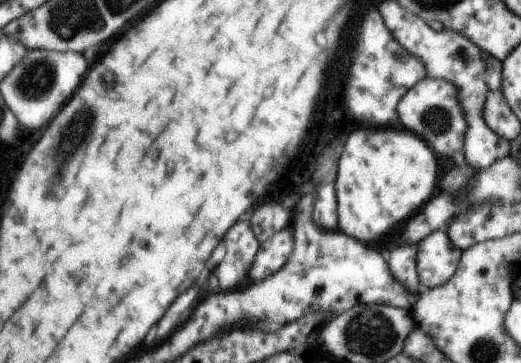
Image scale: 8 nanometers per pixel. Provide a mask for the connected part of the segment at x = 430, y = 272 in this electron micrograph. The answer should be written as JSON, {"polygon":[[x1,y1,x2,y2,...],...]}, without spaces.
{"polygon":[[435,230,420,240,415,250,416,271,422,289,445,284,457,270,462,255,443,230]]}

